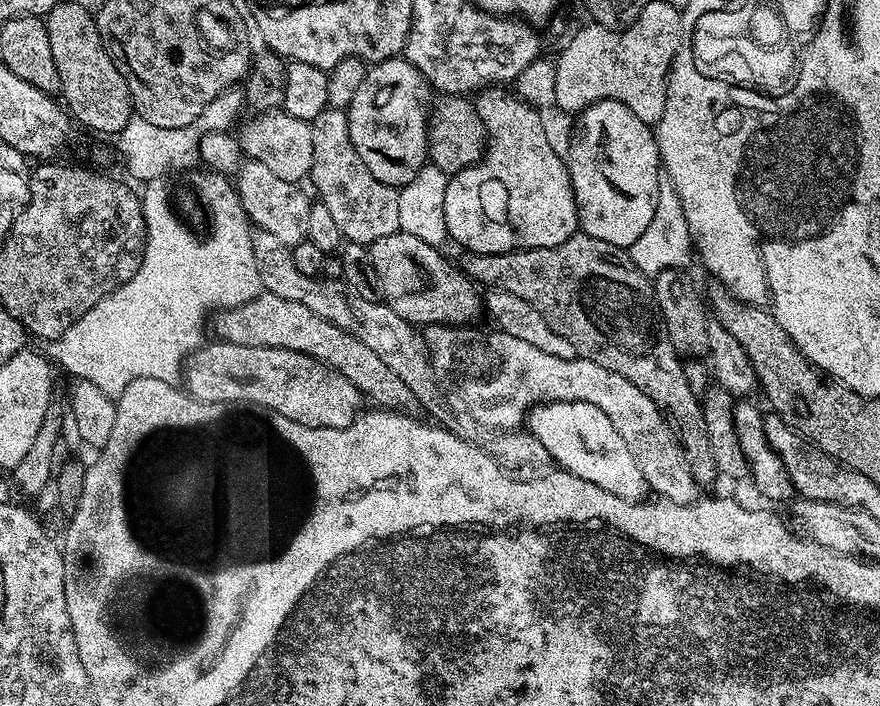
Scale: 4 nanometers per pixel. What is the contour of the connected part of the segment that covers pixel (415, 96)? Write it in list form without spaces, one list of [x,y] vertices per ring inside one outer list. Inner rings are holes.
[[[403,55],[391,56],[388,60],[373,63],[367,69],[365,78],[354,92],[354,98],[346,111],[350,142],[354,142],[358,158],[366,162],[378,182],[386,182],[390,187],[399,190],[415,178],[418,170],[424,168],[428,160],[428,113],[433,96],[434,92],[428,80]]]

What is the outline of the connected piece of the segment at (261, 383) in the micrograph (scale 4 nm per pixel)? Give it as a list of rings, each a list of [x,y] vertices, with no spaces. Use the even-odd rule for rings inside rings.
[[[208,342],[188,357],[182,369],[183,380],[188,387],[187,395],[194,399],[223,404],[256,404],[260,408],[269,408],[271,412],[276,412],[278,415],[285,415],[286,418],[293,419],[294,422],[302,423],[304,426],[349,428],[361,411],[362,393],[354,386],[354,382],[350,382],[350,378],[294,350]]]

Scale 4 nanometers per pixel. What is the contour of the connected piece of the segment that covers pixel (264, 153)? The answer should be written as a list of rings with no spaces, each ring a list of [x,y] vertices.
[[[283,110],[261,111],[244,123],[238,139],[241,153],[260,162],[281,180],[299,183],[311,173],[313,164],[313,134],[311,125]]]

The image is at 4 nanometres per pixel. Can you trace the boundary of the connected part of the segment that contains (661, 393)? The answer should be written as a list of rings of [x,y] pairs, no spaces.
[[[577,231],[576,235],[558,246],[526,248],[489,256],[472,254],[467,258],[469,260],[462,264],[463,271],[477,285],[485,284],[485,289],[509,292],[530,302],[530,306],[534,306],[534,310],[538,310],[538,314],[542,314],[542,318],[546,318],[546,322],[550,322],[550,326],[558,330],[562,338],[570,338],[579,359],[598,362],[598,366],[606,366],[606,370],[614,370],[614,374],[628,374],[628,380],[659,406],[669,430],[680,443],[686,462],[690,462],[690,474],[694,474],[701,486],[718,480],[701,401],[687,385],[680,353],[674,350],[671,342],[665,340],[664,332],[656,326],[652,291],[648,287],[649,277],[635,265],[625,249],[610,246],[610,242],[602,242],[602,238],[592,238]]]

